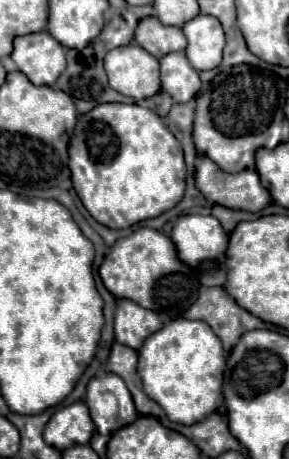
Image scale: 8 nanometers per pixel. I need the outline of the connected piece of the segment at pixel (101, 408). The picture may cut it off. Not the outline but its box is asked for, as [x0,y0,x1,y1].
[85,372,139,434]

